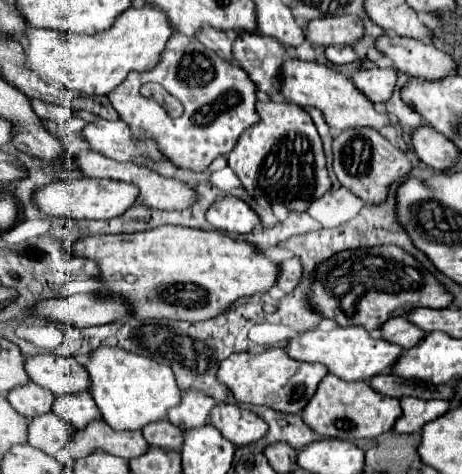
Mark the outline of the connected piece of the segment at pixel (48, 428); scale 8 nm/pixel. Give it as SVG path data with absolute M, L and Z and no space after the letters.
M53 412L29 420L29 444L49 456L57 456L57 452L69 444L73 434L75 428Z

